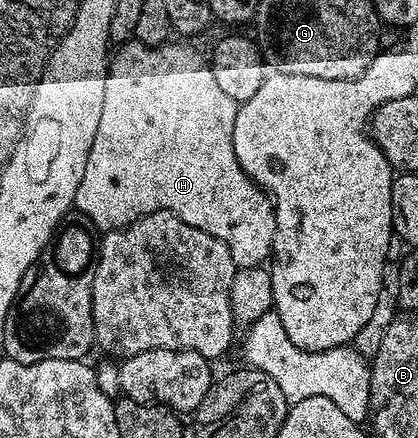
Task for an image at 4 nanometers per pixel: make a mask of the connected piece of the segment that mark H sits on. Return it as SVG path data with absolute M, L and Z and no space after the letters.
M129 42L117 57L112 57L105 73L99 130L95 130L95 142L91 142L87 170L83 170L83 182L75 190L73 208L81 211L101 234L126 228L152 212L170 212L223 241L238 268L260 267L272 255L277 219L272 199L249 179L235 158L233 131L238 101L218 86L212 67L197 57L195 49L173 43L150 46Z

